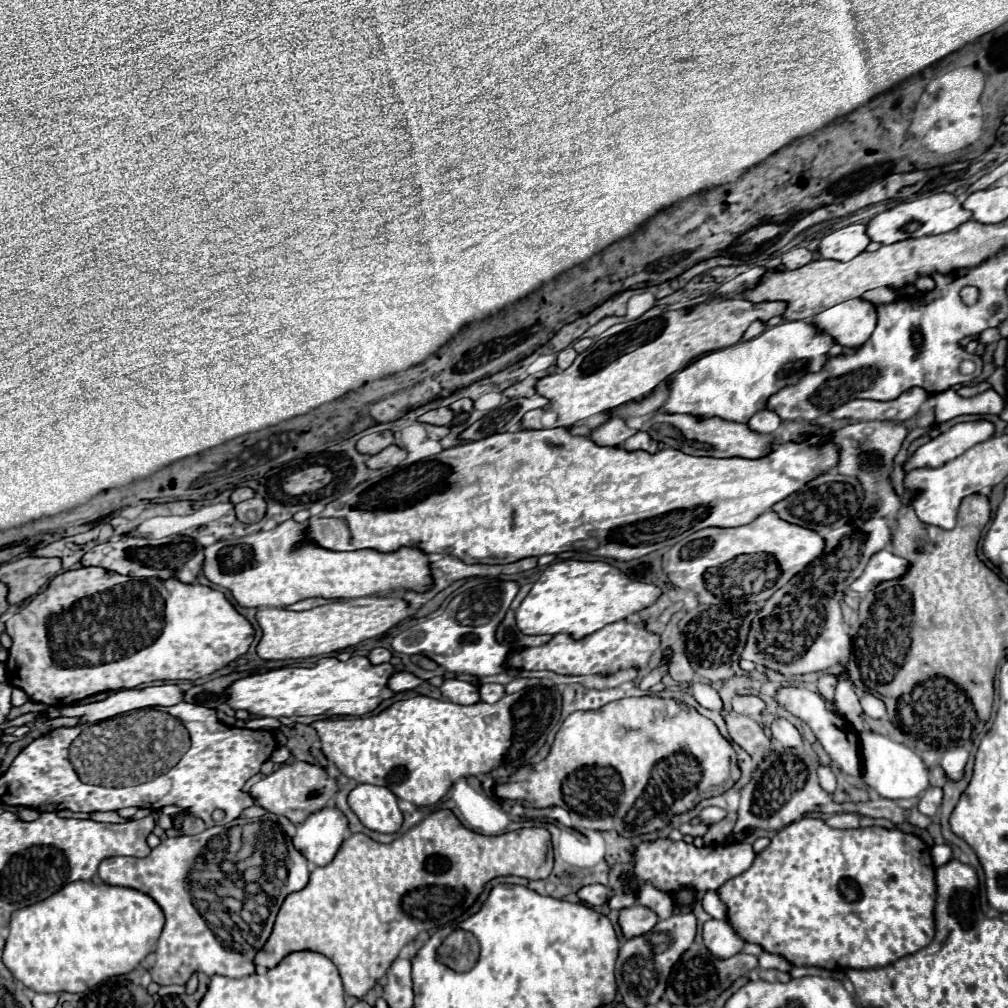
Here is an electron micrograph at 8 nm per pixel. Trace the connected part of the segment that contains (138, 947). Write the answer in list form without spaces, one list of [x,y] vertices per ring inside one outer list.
[[[74,881],[48,899],[12,913],[10,935],[4,945],[4,965],[12,971],[15,980],[22,981],[38,993],[86,993],[104,979],[134,971],[138,963],[156,947],[162,927],[164,913],[150,895],[130,887]]]

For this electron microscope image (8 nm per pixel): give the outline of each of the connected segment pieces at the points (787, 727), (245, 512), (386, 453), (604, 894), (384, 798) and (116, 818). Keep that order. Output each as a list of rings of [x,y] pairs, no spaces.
[[[776,719],[770,725],[770,731],[772,731],[772,737],[776,737],[784,747],[800,747],[802,745],[802,737],[800,737],[798,729],[786,719]]]
[[[256,495],[256,497],[248,499],[248,501],[236,503],[234,511],[236,511],[236,519],[238,521],[242,521],[242,523],[256,523],[266,513],[266,501]]]
[[[390,445],[384,451],[370,455],[366,461],[368,469],[384,469],[384,467],[398,467],[406,459],[406,451],[398,445]]]
[[[600,883],[594,885],[584,885],[576,891],[580,901],[586,901],[588,905],[604,905],[608,901],[608,889]]]
[[[358,785],[348,795],[348,805],[360,823],[378,833],[396,833],[402,825],[402,813],[396,795],[386,787]]]
[[[96,811],[90,815],[92,821],[104,821],[104,823],[120,823],[122,817],[116,811]]]

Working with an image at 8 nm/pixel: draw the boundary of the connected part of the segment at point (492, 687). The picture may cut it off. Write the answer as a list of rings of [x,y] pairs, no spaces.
[[[486,683],[486,685],[480,685],[478,687],[478,693],[480,693],[480,699],[484,703],[496,703],[500,701],[500,697],[504,697],[504,685],[496,685],[496,683]]]

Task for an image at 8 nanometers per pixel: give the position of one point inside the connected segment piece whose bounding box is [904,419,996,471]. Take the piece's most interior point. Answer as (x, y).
(960, 437)

